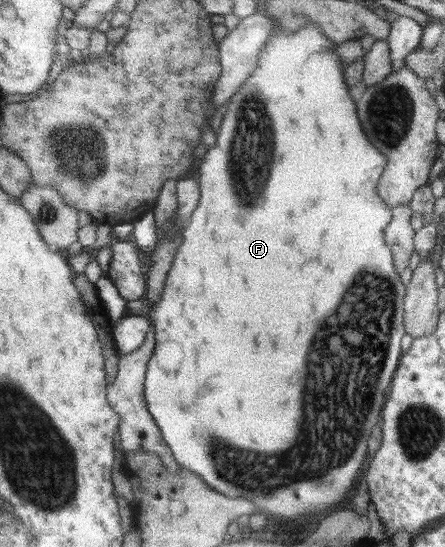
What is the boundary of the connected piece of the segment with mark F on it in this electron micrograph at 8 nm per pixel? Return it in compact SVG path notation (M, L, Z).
M309 21L306 25L302 25L300 29L292 32L284 32L280 29L275 30L268 43L263 47L261 56L259 57L259 64L254 70L254 74L250 76L249 81L242 86L242 91L232 99L230 111L224 117L222 129L220 129L220 137L216 147L212 147L200 167L200 177L197 179L200 184L201 198L199 206L196 208L192 216L192 222L188 227L183 230L185 241L178 248L177 258L174 260L173 269L168 273L166 279L166 286L164 286L164 294L162 295L162 302L154 305L142 306L142 302L129 301L126 309L129 313L136 313L140 311L145 313L144 316L151 321L154 333L156 333L156 347L155 354L152 356L148 364L148 371L145 381L145 398L148 403L148 410L156 420L156 423L162 430L162 435L166 443L171 447L176 461L180 467L193 471L199 475L210 487L220 492L221 494L237 498L246 496L249 500L255 501L260 513L272 514L292 523L298 523L298 519L306 517L306 515L314 515L314 513L328 513L334 511L336 507L340 507L342 502L346 502L346 495L350 491L350 487L357 485L361 477L362 471L368 465L368 458L366 451L368 451L368 441L372 437L372 429L380 423L380 415L386 403L386 389L392 385L392 377L400 365L402 359L402 337L407 334L404 331L404 295L407 293L407 286L404 285L400 275L394 271L394 256L392 248L385 240L385 229L393 218L392 207L390 207L377 190L378 182L388 165L388 158L374 145L363 130L361 119L357 112L357 103L354 102L352 95L350 95L349 85L346 83L346 71L342 67L342 63L336 54L336 43L321 30L319 23Z

